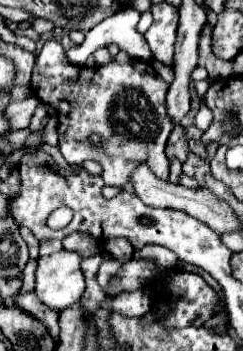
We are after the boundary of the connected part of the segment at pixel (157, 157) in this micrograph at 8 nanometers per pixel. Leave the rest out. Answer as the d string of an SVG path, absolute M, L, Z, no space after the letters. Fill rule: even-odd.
M46 41L42 51L36 57L36 65L32 71L30 87L36 97L40 97L44 103L50 103L56 109L58 115L58 147L68 163L82 165L86 159L98 161L104 171L102 179L106 185L120 185L124 187L134 169L140 163L146 163L150 171L158 179L168 179L170 163L164 155L164 141L168 139L174 121L166 113L166 91L168 83L154 71L154 67L146 61L130 59L126 65L110 63L110 65L94 65L94 67L78 67L66 61L64 47L58 41ZM90 135L100 135L100 143L92 143Z

